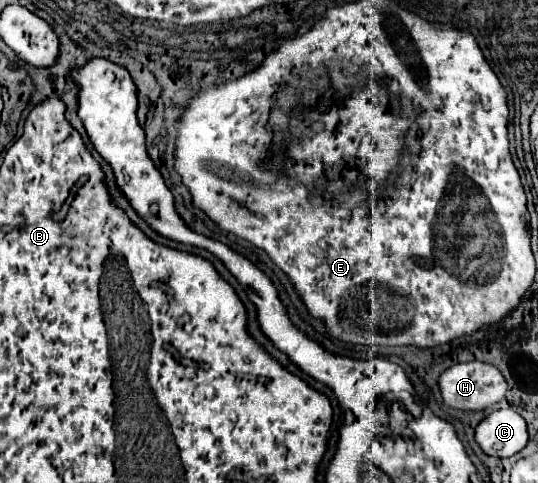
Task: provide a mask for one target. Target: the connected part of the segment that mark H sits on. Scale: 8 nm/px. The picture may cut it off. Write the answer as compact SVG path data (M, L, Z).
M462 362L440 376L442 398L462 410L484 410L498 404L506 394L506 380L498 368L486 362Z

